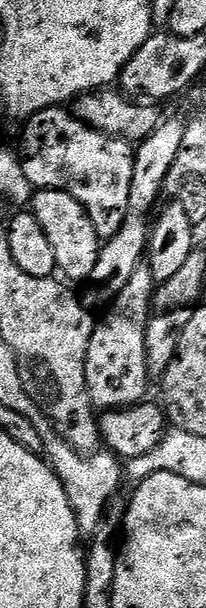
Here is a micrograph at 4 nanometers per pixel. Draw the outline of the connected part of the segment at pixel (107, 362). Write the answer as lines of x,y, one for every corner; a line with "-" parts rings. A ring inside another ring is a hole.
147,266
134,270
130,282
107,305
108,313
96,320
96,329
90,338
90,350
86,350
86,390
92,399
92,407
100,412
115,408
129,408
141,403
148,392
148,362
146,354
146,326
152,313
152,296
156,293
156,279

